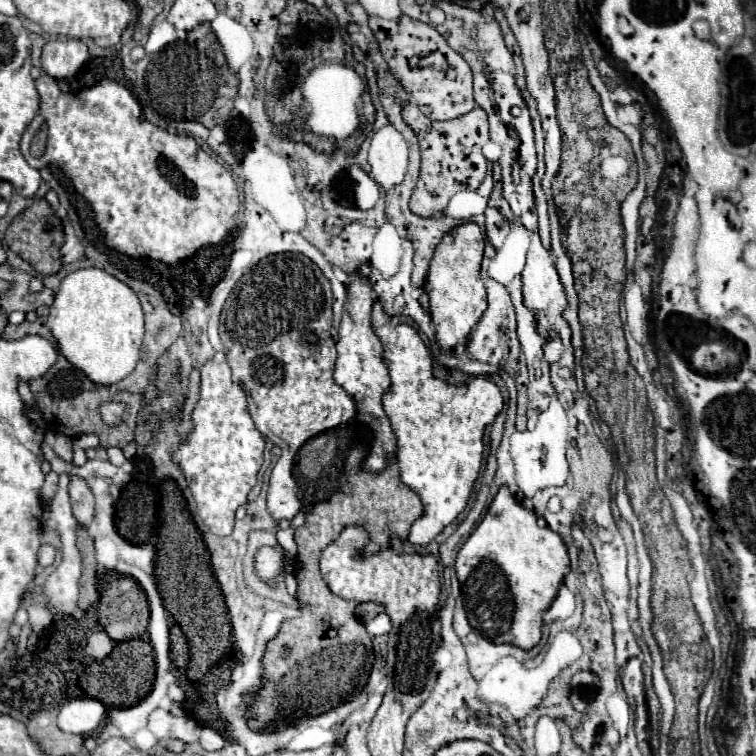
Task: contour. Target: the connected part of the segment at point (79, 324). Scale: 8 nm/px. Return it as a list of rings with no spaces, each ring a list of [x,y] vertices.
[[[86,267],[78,269],[70,275],[66,275],[60,283],[60,289],[56,293],[56,299],[50,307],[48,317],[48,329],[58,341],[60,353],[78,369],[82,369],[92,381],[98,385],[114,385],[122,381],[126,375],[130,375],[138,363],[138,353],[144,337],[144,313],[138,295],[122,281],[118,281],[114,275],[106,273],[98,267]]]

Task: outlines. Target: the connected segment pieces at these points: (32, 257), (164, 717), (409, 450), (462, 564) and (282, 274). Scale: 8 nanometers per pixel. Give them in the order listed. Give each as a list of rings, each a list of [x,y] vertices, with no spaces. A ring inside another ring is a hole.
[[[46,199],[34,201],[26,211],[14,217],[6,231],[6,243],[8,247],[20,255],[24,261],[28,261],[38,273],[42,275],[54,275],[62,269],[60,261],[60,247],[64,245],[64,225],[60,217],[52,211]]]
[[[166,711],[150,713],[150,729],[158,737],[174,737],[180,741],[198,741],[200,727],[190,717],[170,717]]]
[[[380,303],[372,309],[372,329],[382,341],[392,381],[384,391],[382,405],[396,435],[400,479],[418,493],[424,505],[424,513],[414,521],[408,539],[414,545],[428,545],[464,511],[482,465],[484,429],[494,423],[504,401],[488,375],[472,377],[466,389],[434,377],[432,357],[416,329],[406,323],[392,325]]]
[[[500,487],[484,519],[468,537],[456,557],[456,575],[462,587],[462,599],[470,625],[492,643],[512,643],[522,649],[532,649],[540,641],[542,613],[550,607],[568,571],[570,559],[564,539],[550,527],[540,527],[536,511],[524,507],[518,499],[514,499],[508,487]]]
[[[278,253],[278,255],[270,255],[266,259],[262,259],[258,263],[258,267],[252,267],[248,269],[240,279],[238,283],[234,285],[232,293],[228,295],[226,299],[226,305],[222,309],[222,317],[220,317],[220,337],[222,337],[222,343],[224,345],[232,345],[232,347],[226,347],[226,359],[228,359],[228,365],[232,369],[232,377],[236,377],[236,381],[244,387],[246,391],[247,400],[252,404],[248,404],[248,411],[254,421],[254,424],[261,434],[271,440],[272,435],[280,437],[282,441],[288,443],[290,451],[298,451],[308,439],[328,431],[328,429],[334,429],[342,423],[350,423],[354,417],[356,417],[356,401],[340,387],[336,385],[334,381],[334,365],[336,365],[336,347],[334,347],[334,339],[330,335],[330,329],[332,329],[332,291],[330,291],[330,281],[324,277],[324,273],[318,269],[316,263],[312,263],[306,255],[302,253]]]

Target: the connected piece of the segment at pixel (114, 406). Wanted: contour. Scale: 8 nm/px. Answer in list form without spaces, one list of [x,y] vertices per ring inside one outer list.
[[[104,401],[100,403],[100,417],[108,427],[116,427],[122,421],[126,405],[120,401]]]

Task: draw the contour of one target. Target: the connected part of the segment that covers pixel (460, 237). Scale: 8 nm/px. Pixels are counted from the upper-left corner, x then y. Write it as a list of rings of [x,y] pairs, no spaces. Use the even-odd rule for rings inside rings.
[[[466,221],[444,235],[430,261],[424,289],[430,297],[430,315],[436,325],[436,339],[440,349],[454,349],[460,341],[466,341],[472,327],[486,311],[486,291],[480,279],[480,261],[484,253],[484,233],[472,221]]]

